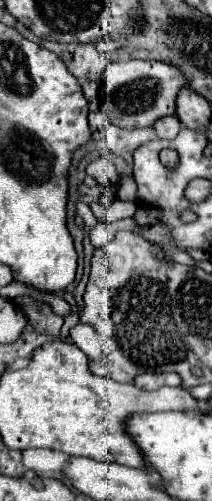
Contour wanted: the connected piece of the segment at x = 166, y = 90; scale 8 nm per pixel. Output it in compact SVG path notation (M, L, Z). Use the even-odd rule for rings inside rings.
M110 62L104 72L104 84L100 88L100 110L118 128L146 128L152 126L158 118L174 114L176 94L182 84L186 84L182 70L166 62Z

